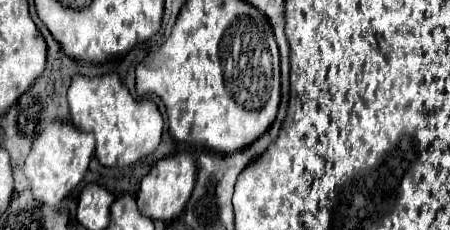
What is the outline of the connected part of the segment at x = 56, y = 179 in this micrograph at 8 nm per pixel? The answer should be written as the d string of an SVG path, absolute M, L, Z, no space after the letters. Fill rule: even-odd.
M49 122L35 140L35 146L25 162L25 176L29 180L33 198L49 208L61 204L83 180L91 156L95 150L95 138L91 132L79 132L71 122Z

